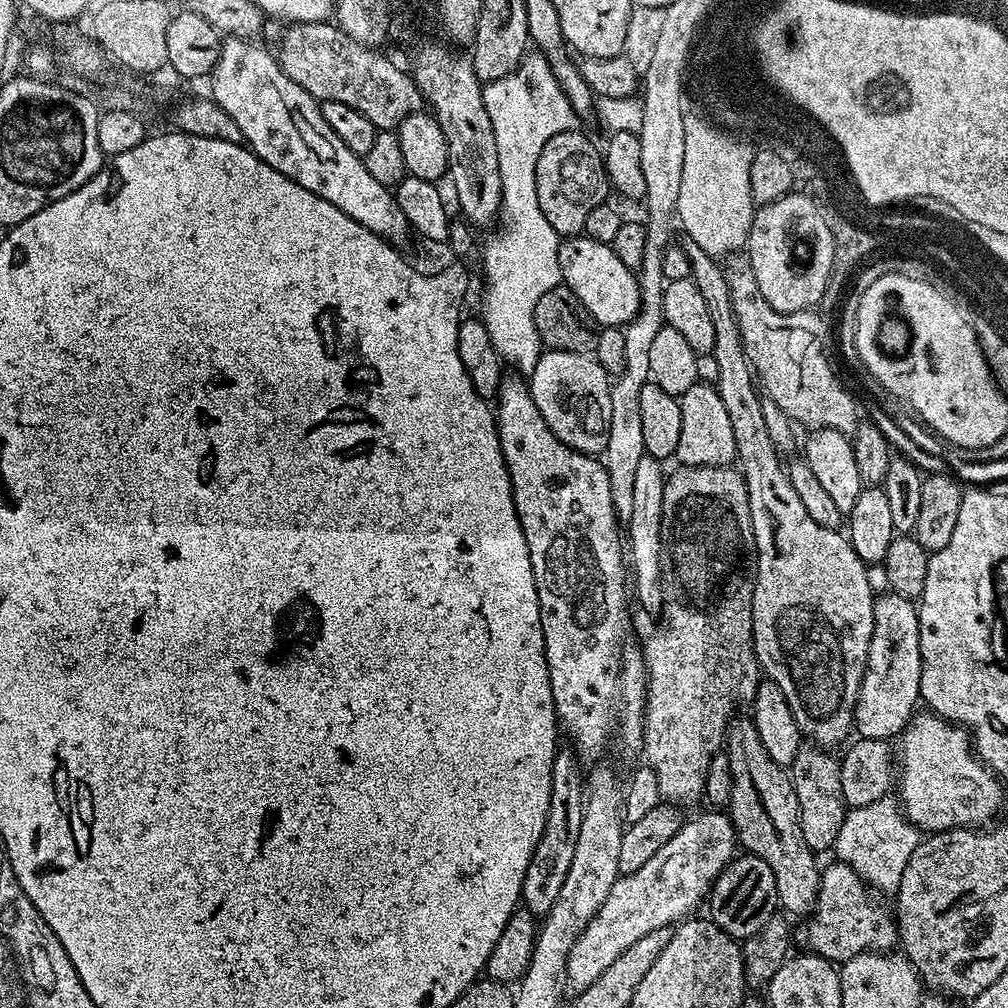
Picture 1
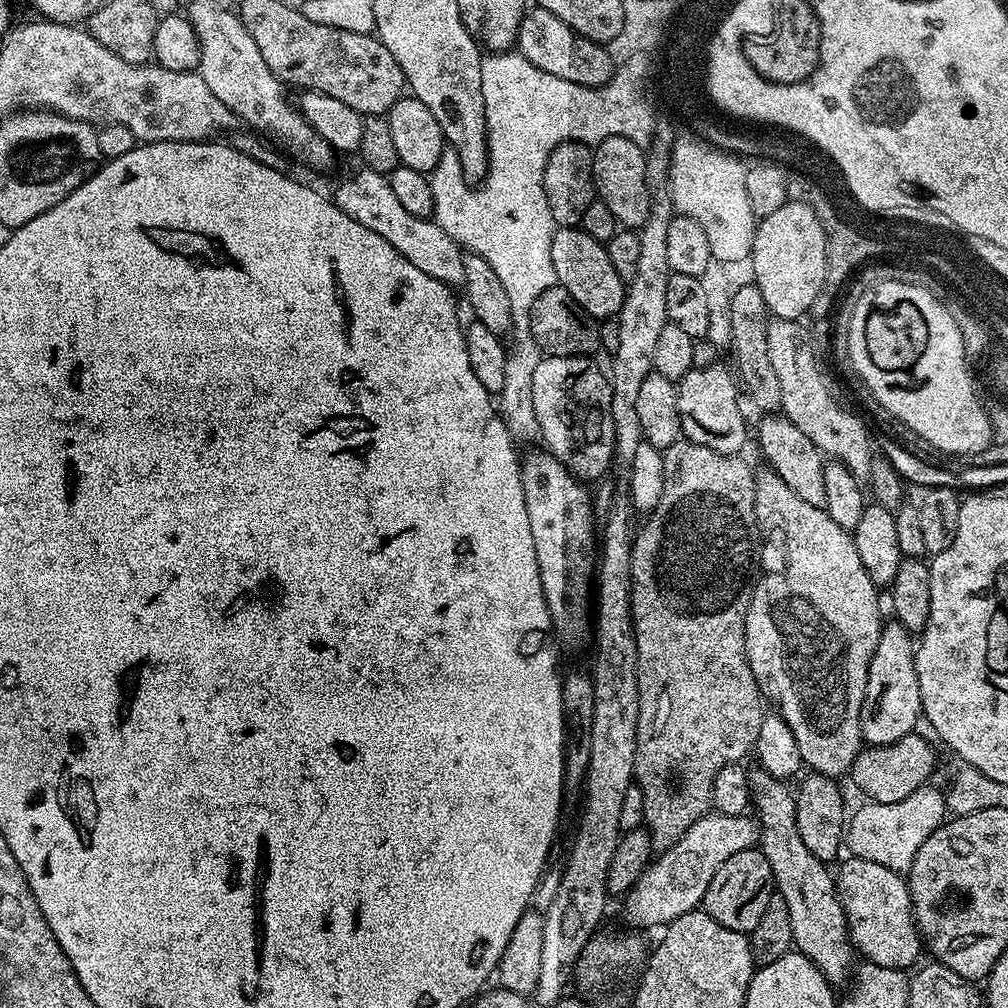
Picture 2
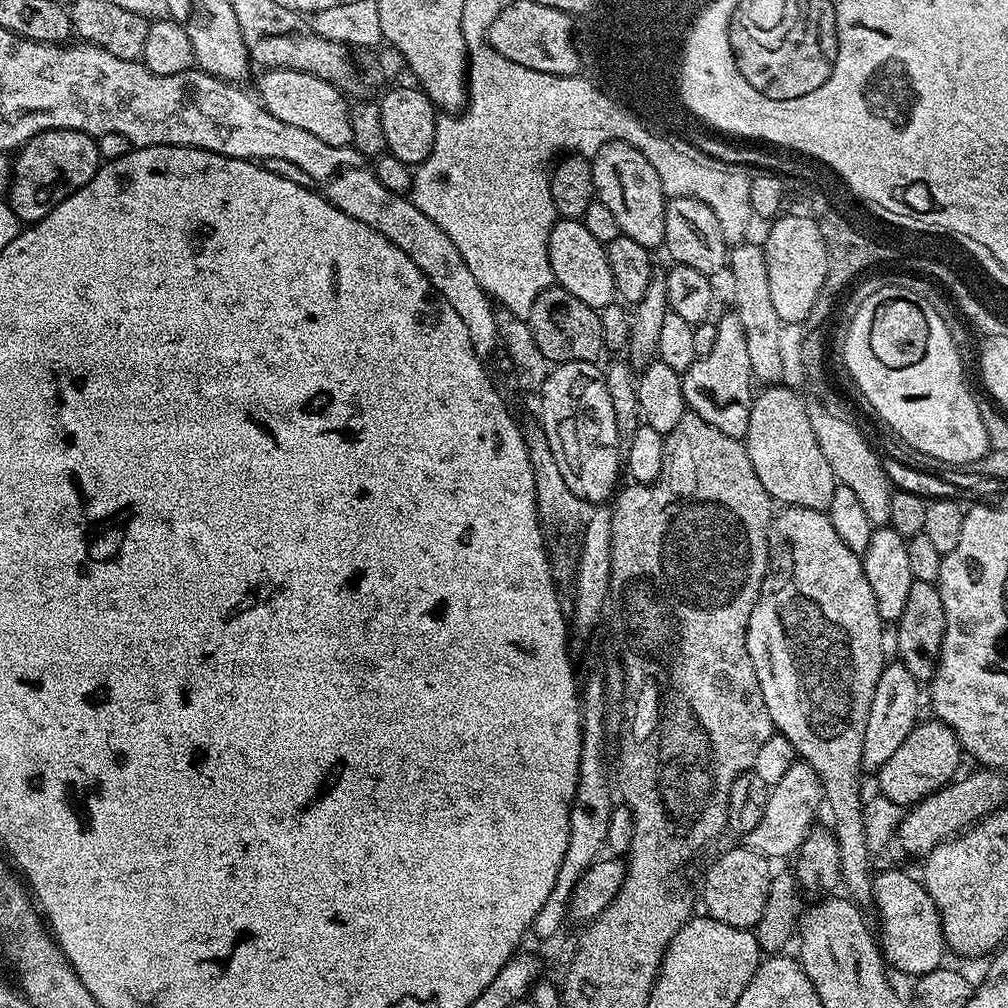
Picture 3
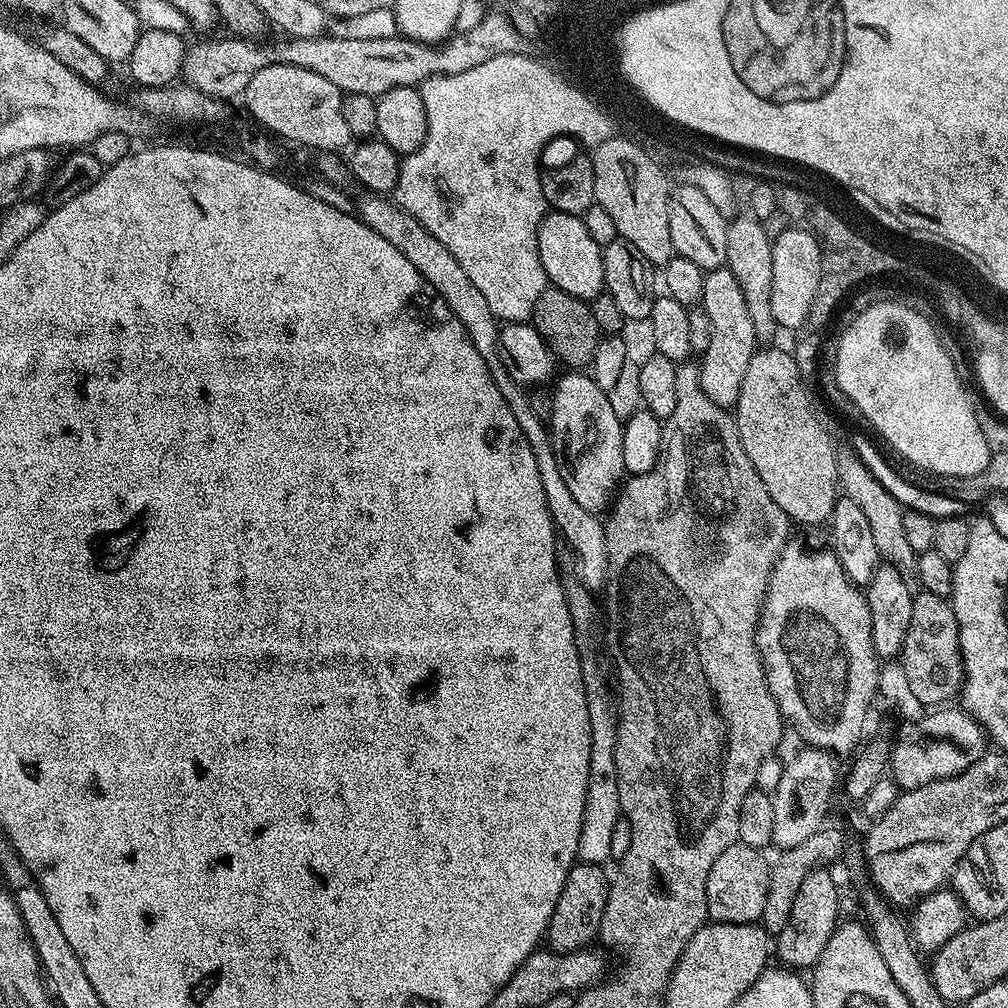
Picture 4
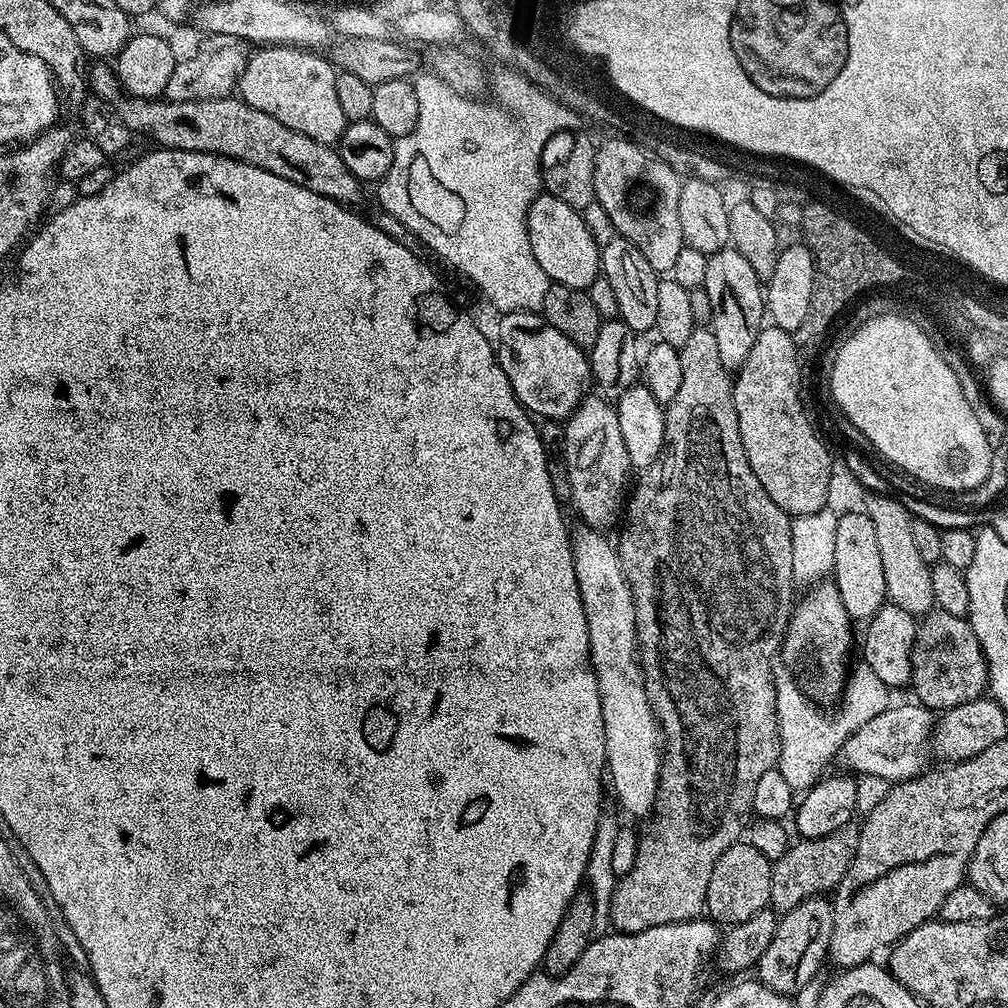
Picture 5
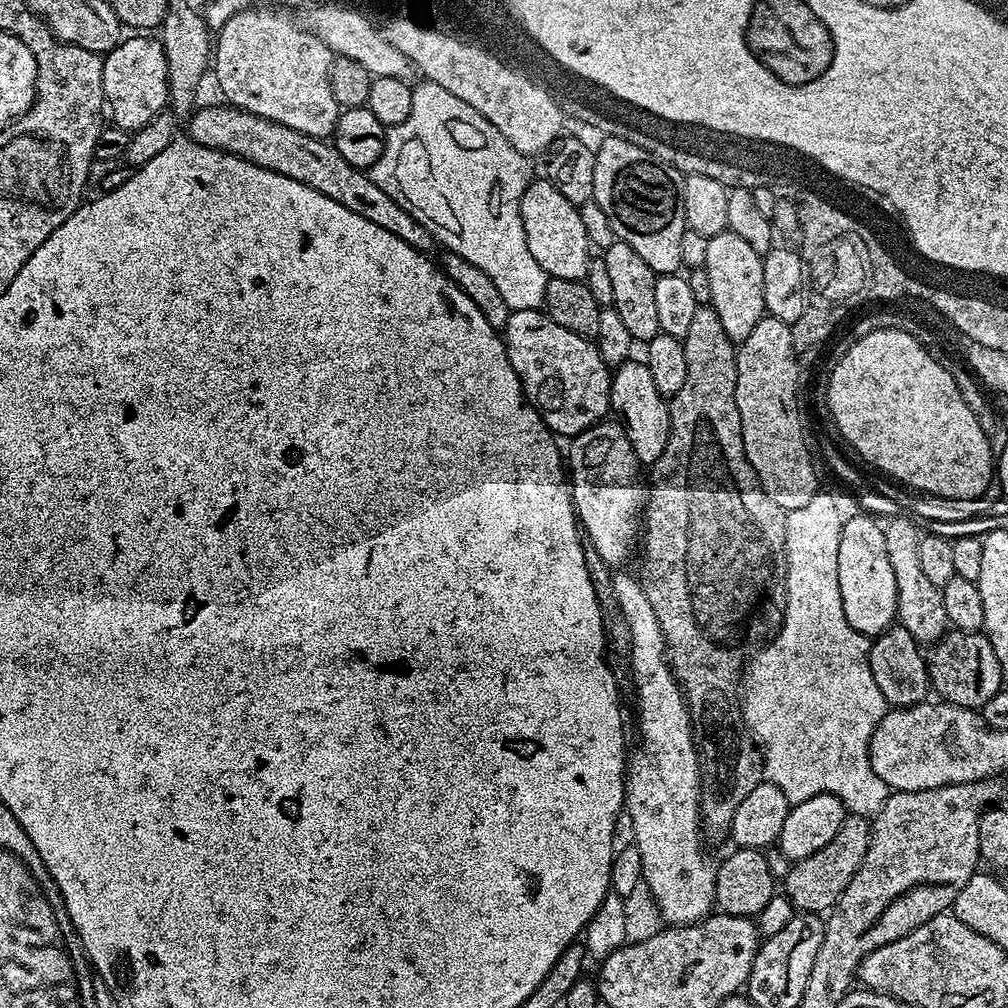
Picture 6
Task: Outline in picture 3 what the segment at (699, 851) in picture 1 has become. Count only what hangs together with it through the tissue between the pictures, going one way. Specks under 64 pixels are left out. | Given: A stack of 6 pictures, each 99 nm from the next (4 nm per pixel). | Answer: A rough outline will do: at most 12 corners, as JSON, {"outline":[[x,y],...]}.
{"outline":[[792,764],[771,785],[747,847],[799,853],[824,803],[816,771]]}

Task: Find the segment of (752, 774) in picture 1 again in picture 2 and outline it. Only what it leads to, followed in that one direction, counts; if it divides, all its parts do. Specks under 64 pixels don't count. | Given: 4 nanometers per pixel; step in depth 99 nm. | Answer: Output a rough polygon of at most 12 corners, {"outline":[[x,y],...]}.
{"outline":[[750,783],[758,848],[790,910],[795,951],[829,984],[854,949],[829,865],[798,834],[795,795]]}

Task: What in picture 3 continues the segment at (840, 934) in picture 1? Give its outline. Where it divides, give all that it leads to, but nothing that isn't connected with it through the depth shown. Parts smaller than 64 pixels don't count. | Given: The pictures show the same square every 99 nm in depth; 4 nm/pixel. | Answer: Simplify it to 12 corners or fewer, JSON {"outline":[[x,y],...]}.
{"outline":[[872,877],[878,943],[911,978],[945,963],[944,931],[923,883]]}

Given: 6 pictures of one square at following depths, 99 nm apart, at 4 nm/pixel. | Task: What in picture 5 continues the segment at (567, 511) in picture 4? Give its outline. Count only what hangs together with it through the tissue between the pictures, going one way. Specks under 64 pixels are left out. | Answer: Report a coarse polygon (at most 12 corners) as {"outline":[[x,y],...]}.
{"outline":[[570,532],[590,648],[638,646],[615,543]]}

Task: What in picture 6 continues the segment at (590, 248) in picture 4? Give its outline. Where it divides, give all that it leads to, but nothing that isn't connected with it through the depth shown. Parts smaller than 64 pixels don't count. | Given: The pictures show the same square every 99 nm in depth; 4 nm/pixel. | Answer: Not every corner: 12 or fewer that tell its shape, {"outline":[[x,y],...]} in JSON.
{"outline":[[536,178],[520,213],[534,262],[583,280],[590,245],[579,207]]}

